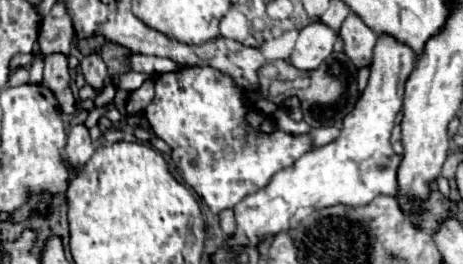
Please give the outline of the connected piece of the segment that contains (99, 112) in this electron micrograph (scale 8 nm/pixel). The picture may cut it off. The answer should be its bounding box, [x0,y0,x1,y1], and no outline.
[84,102,115,129]

